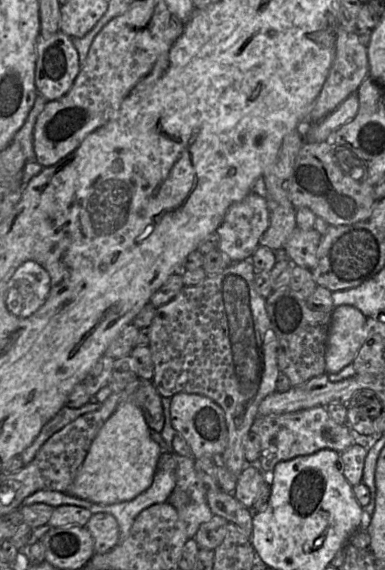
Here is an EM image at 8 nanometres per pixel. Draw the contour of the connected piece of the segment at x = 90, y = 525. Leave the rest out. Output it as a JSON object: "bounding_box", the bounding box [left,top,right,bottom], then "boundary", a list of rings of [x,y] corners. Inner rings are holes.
{"bounding_box":[85,514,119,554],"boundary":[[[92,514],[85,528],[93,538],[95,554],[107,553],[118,544],[119,525],[111,514]]]}

